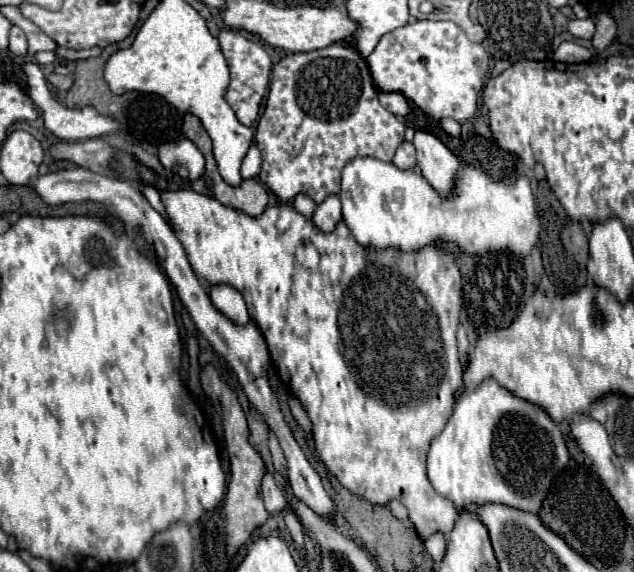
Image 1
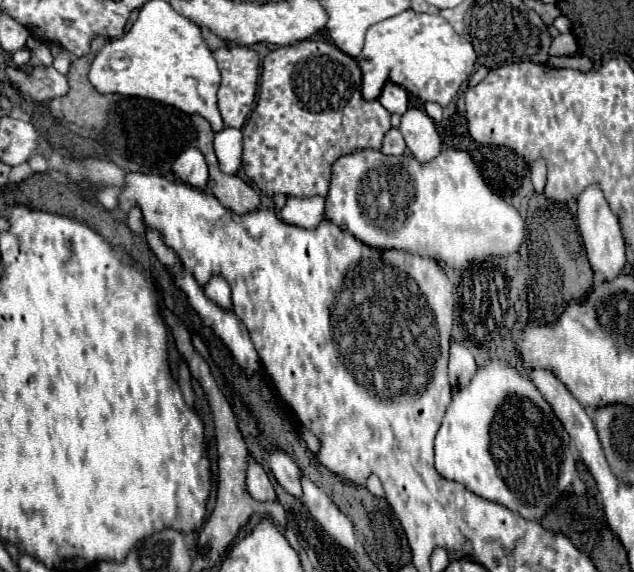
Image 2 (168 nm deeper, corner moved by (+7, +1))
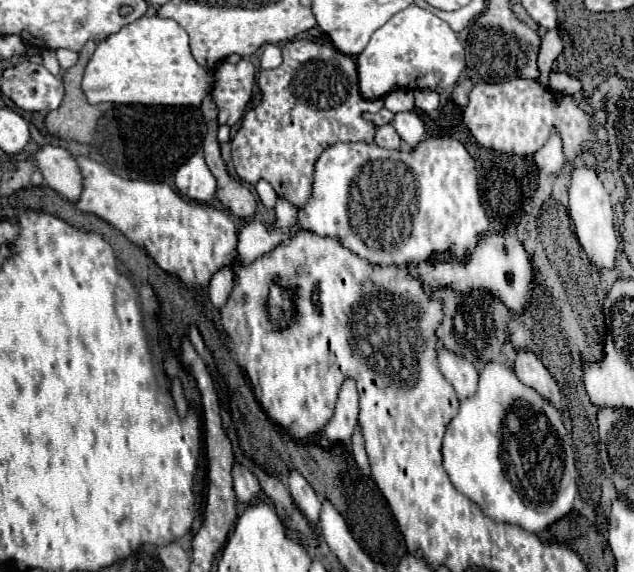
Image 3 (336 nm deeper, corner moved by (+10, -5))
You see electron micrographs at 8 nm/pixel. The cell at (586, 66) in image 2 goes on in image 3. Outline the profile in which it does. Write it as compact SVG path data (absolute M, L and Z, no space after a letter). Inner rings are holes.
M559 71L549 73L549 87L555 91L563 91L563 93L575 93L575 95L581 93L581 81Z

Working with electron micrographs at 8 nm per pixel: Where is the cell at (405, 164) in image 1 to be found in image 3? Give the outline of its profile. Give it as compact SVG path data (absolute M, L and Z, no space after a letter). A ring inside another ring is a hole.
M383 125L375 133L375 143L383 149L399 149L401 137L397 135L397 131L391 125Z

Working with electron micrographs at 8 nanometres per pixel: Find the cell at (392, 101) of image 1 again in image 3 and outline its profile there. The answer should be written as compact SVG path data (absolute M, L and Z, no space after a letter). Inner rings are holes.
M395 89L391 91L389 95L385 95L383 99L385 107L391 111L391 113L401 113L401 111L411 111L415 105L413 105L413 91L409 89Z

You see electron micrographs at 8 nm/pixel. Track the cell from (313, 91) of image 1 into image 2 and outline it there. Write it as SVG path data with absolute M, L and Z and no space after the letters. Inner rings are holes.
M306 39L288 47L278 47L276 51L268 53L262 61L262 75L260 75L260 95L258 95L258 103L256 109L252 111L250 119L246 121L244 129L242 129L242 169L244 173L258 185L258 189L264 195L276 195L276 193L284 193L284 195L292 195L292 197L314 197L320 195L324 197L328 193L328 185L330 185L330 175L332 175L332 163L344 155L350 153L354 149L380 149L382 147L382 139L386 135L386 131L392 127L390 125L390 113L380 105L380 101L366 101L360 93L360 85L362 85L362 73L360 67L356 65L356 59L348 57L344 51L336 49L336 45L332 45L332 41L316 41L316 39Z

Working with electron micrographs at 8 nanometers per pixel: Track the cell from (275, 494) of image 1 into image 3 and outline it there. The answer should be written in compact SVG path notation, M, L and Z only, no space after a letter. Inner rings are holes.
M235 463L235 467L233 467L233 483L235 483L237 499L241 503L249 505L249 503L253 503L253 501L259 499L261 485L259 485L257 477L249 469L245 469L243 465L239 465L239 463Z

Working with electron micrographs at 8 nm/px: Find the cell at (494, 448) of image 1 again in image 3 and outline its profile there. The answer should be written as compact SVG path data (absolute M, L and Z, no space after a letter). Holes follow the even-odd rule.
M489 361L479 373L475 395L459 401L459 411L447 425L441 451L443 467L453 487L475 501L491 519L539 533L573 509L573 499L577 495L573 437L565 429L559 411L551 403L545 403L531 387L525 387L513 369L499 361ZM509 413L517 415L517 425L507 421Z

